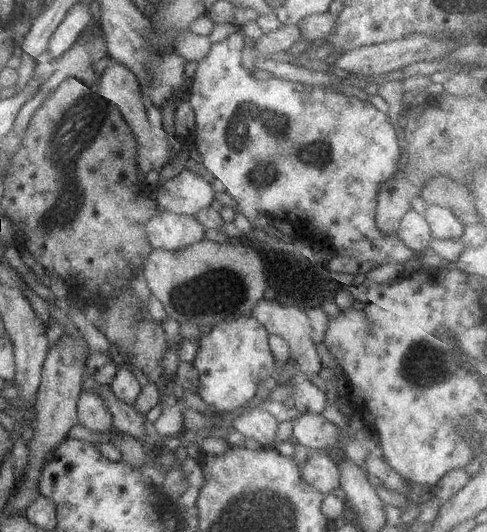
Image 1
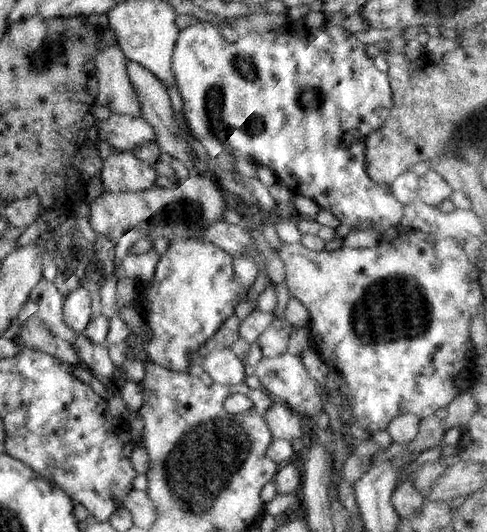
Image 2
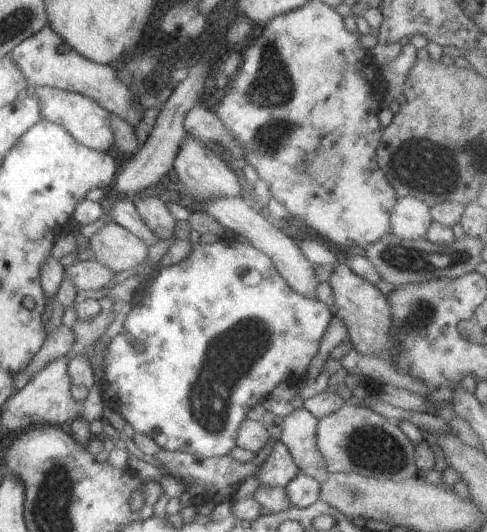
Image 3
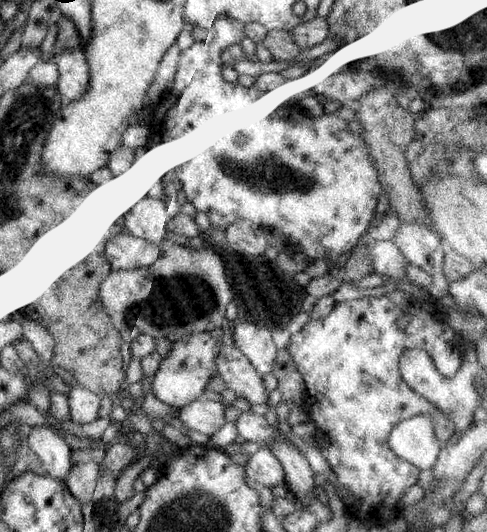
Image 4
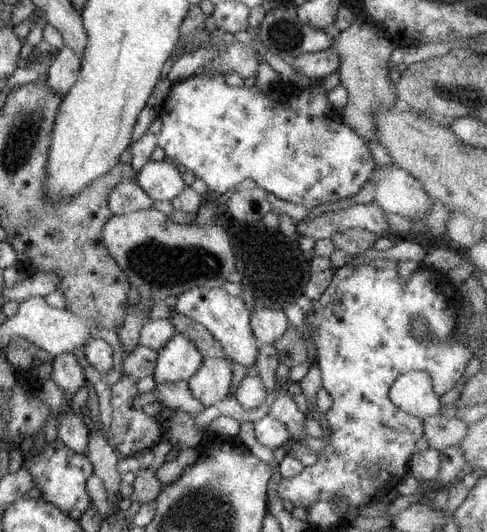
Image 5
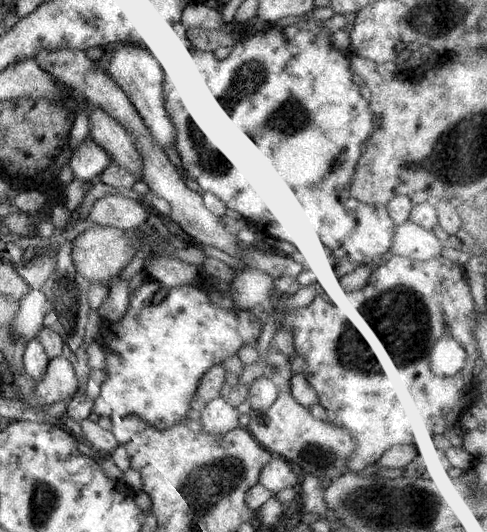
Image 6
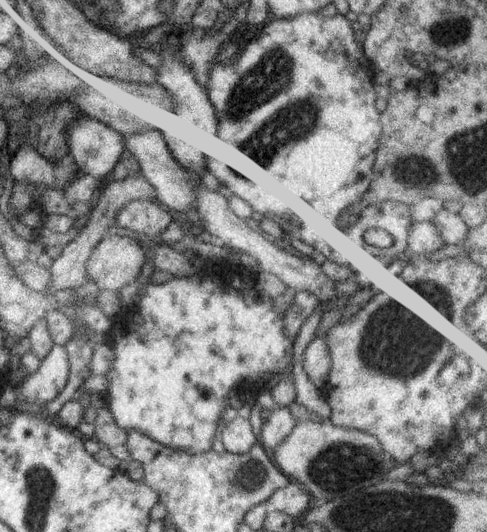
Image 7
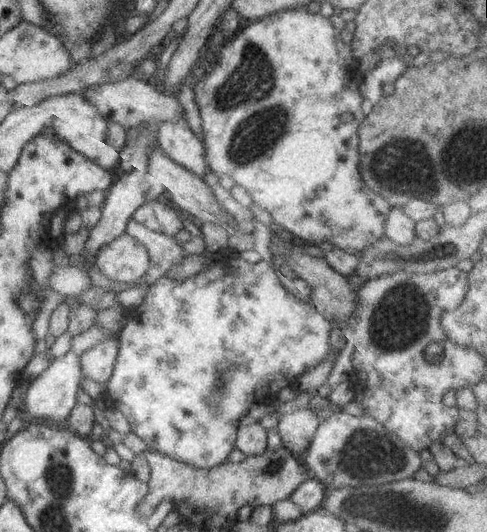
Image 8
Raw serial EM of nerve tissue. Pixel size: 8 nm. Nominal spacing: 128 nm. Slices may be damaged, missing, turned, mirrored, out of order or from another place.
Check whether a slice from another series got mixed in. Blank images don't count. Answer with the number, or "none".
none

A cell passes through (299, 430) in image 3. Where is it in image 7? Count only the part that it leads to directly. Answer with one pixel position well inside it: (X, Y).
(273, 431)

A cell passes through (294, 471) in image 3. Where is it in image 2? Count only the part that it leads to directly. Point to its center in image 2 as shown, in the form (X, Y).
(207, 467)

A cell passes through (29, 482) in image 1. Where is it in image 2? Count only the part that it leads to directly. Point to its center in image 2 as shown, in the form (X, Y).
(20, 272)

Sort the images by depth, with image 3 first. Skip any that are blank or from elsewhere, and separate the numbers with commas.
3, 8, 7, 6, 2, 1, 4, 5

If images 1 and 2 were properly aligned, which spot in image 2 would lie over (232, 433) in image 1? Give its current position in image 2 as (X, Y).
(189, 364)

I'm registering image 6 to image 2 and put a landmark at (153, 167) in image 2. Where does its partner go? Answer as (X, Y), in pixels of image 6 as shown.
(139, 201)

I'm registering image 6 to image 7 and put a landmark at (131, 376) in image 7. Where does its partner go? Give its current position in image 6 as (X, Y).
(113, 370)

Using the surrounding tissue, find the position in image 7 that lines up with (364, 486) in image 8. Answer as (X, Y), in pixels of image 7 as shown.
(347, 494)

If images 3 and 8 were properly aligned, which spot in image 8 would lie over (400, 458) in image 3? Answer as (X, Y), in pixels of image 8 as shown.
(404, 465)

